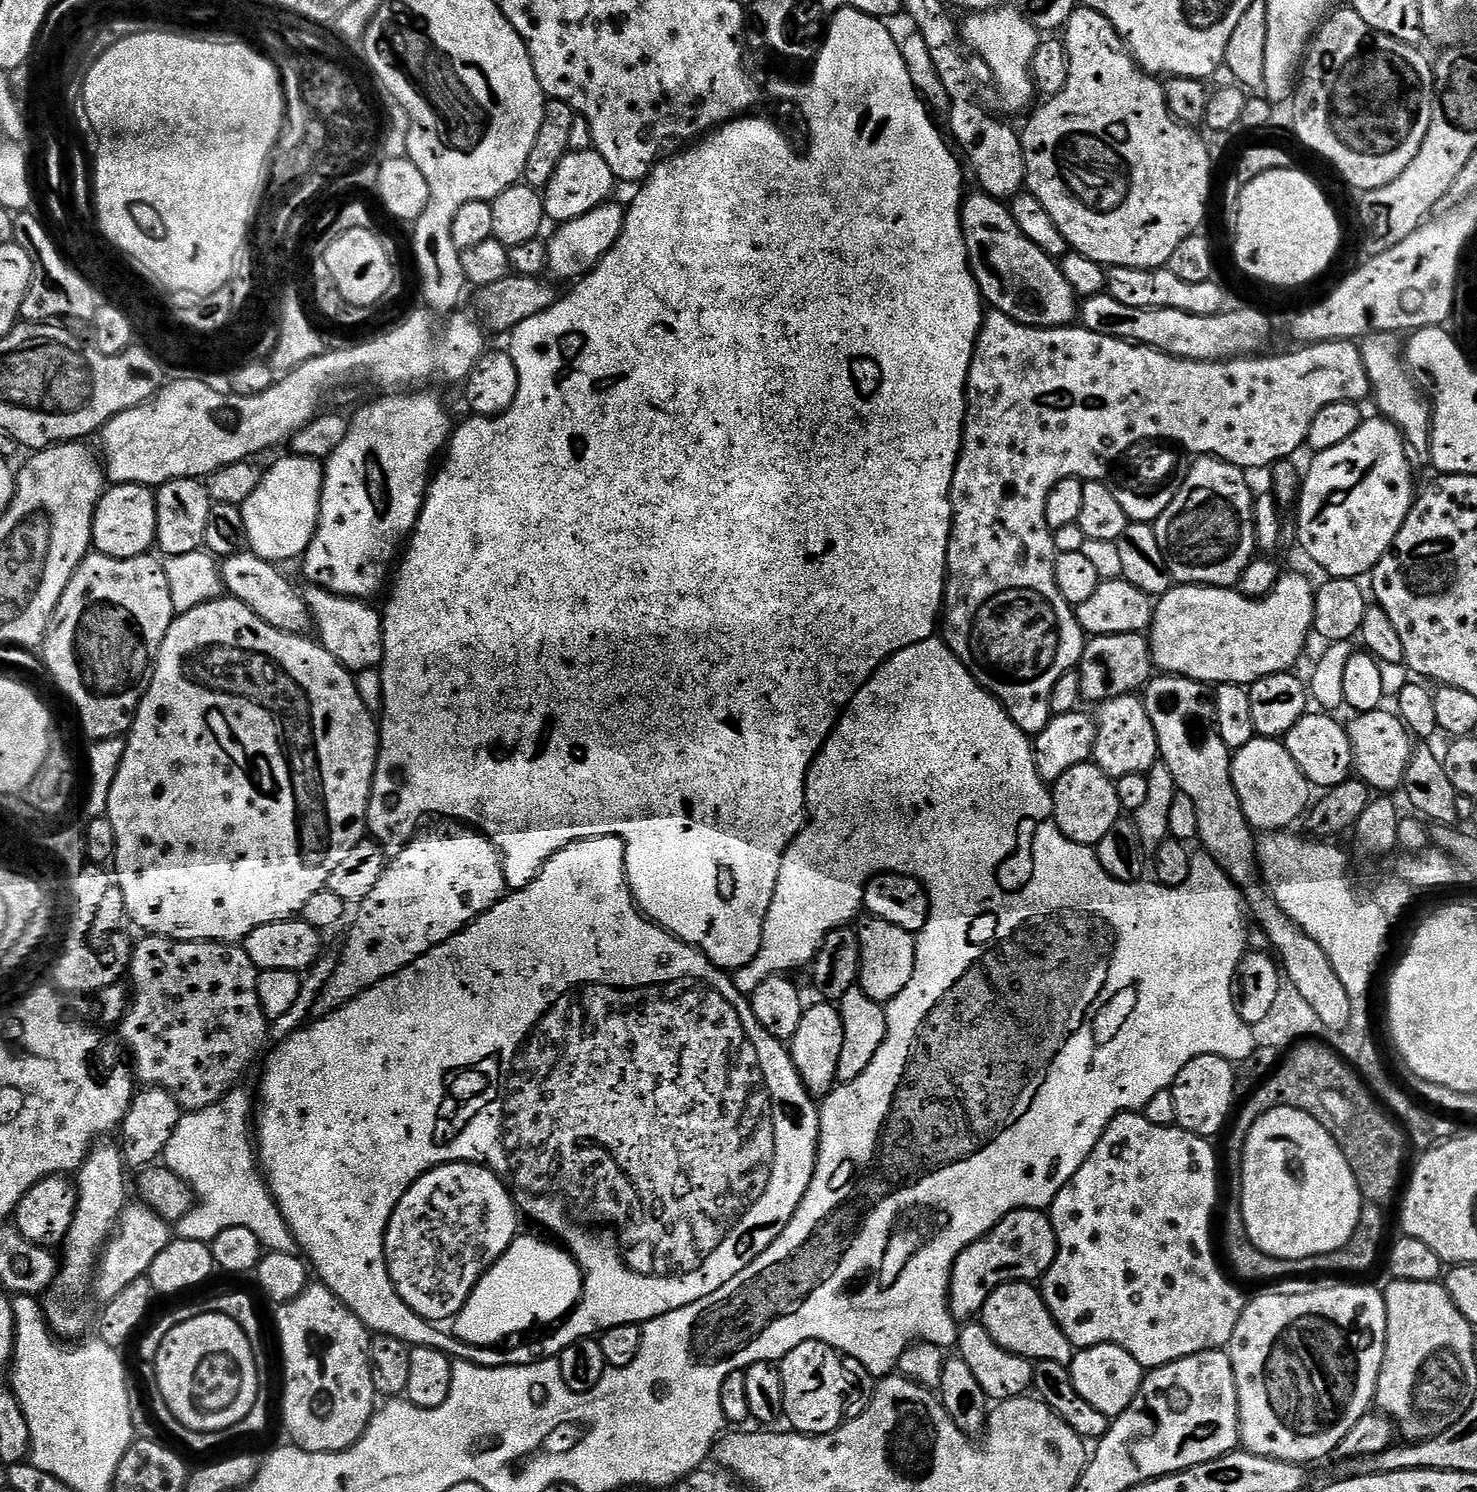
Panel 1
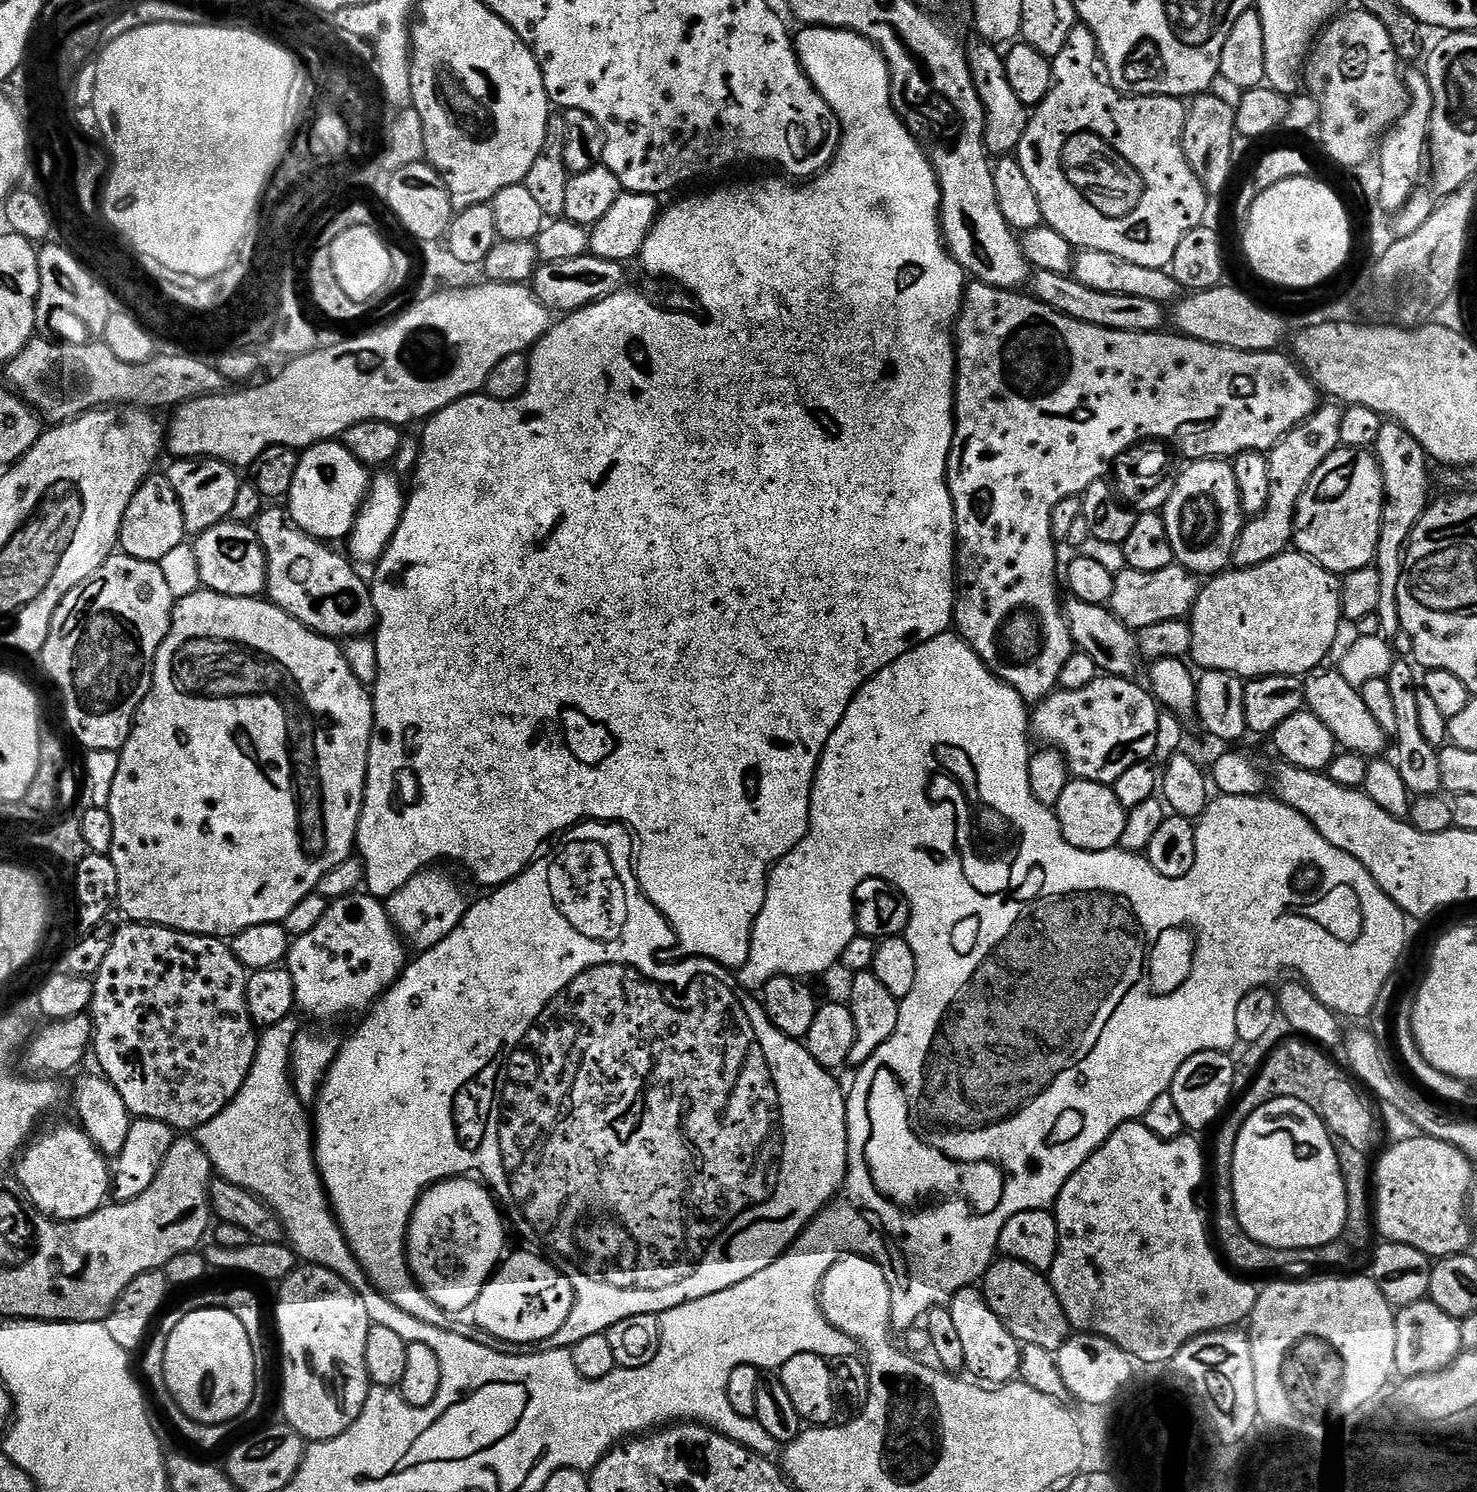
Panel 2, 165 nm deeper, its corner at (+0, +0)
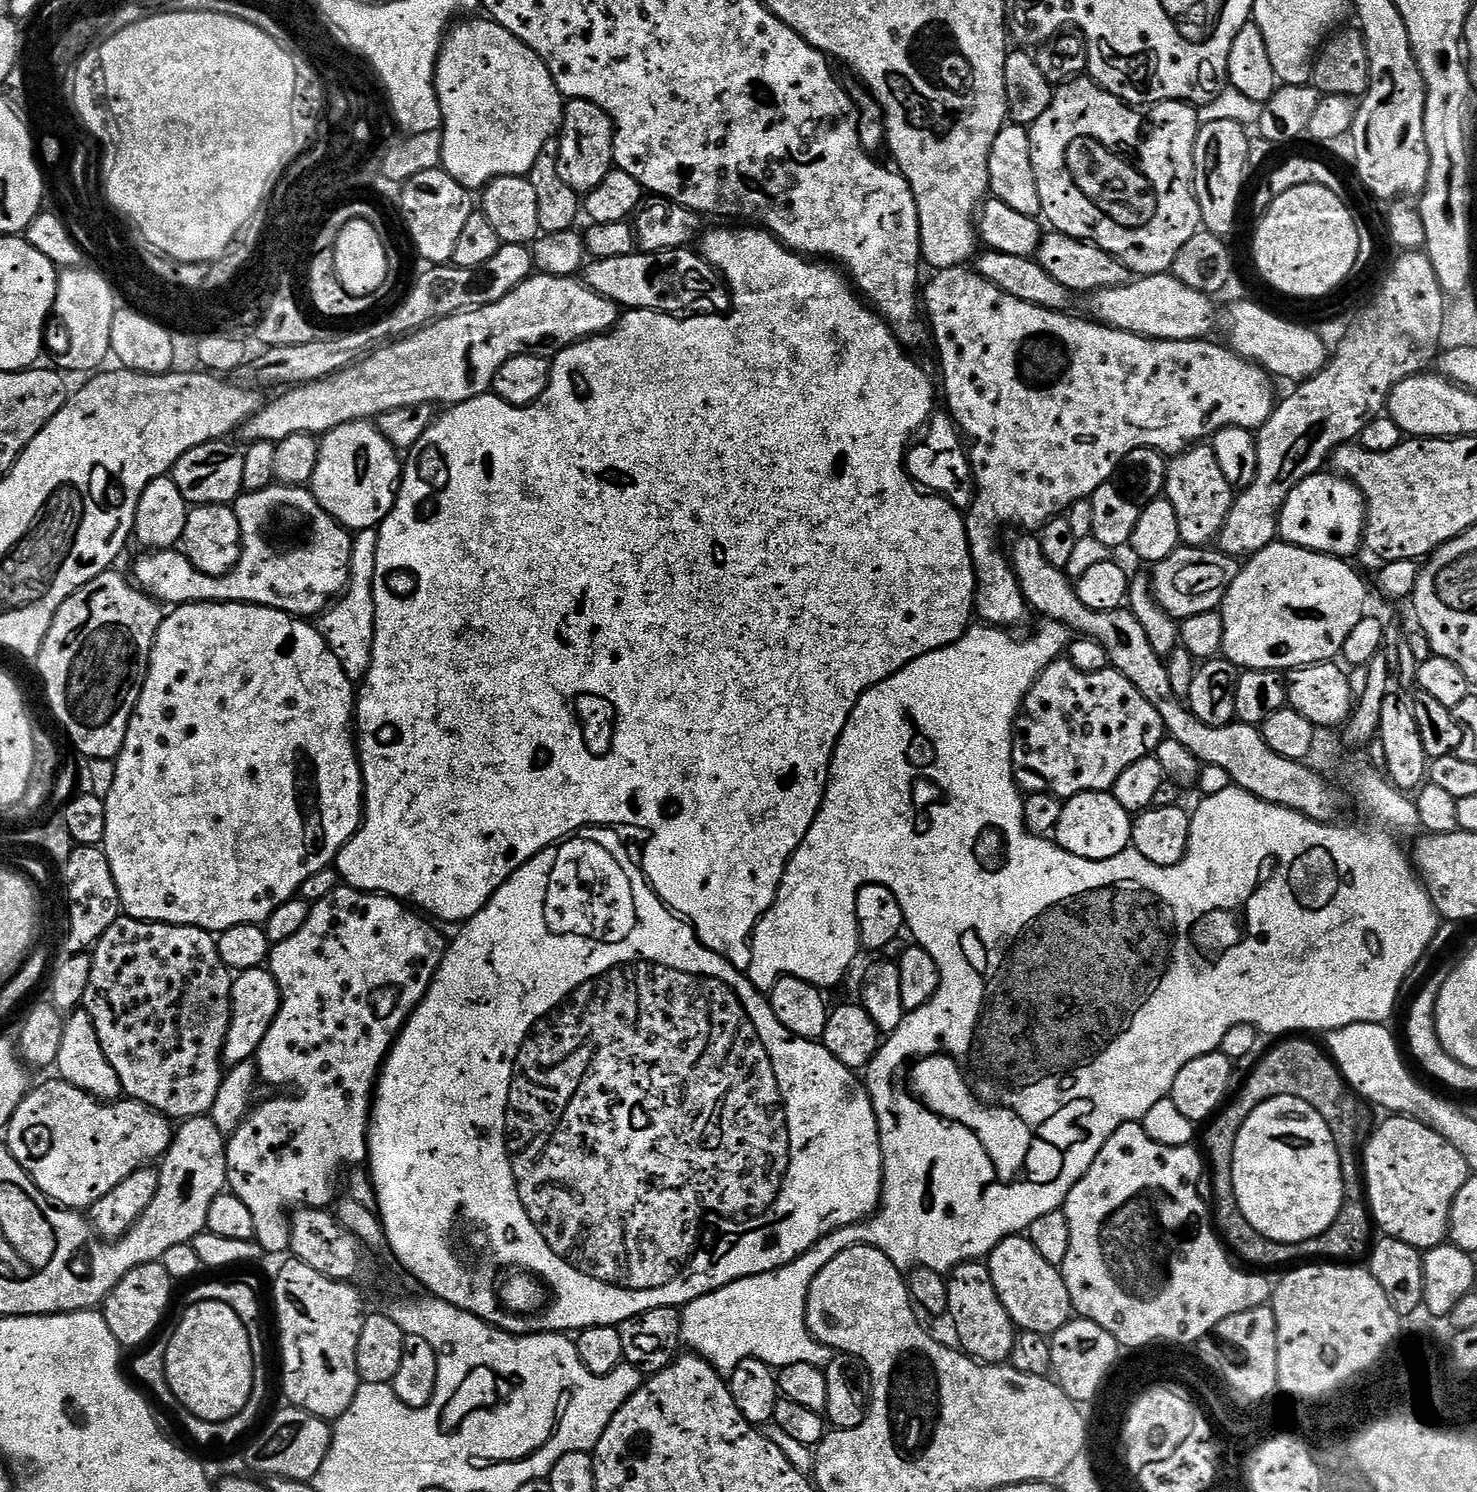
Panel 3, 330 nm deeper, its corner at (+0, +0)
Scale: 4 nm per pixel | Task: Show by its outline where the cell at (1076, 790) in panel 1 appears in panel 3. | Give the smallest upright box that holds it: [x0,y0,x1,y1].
[1054,791,1133,860]

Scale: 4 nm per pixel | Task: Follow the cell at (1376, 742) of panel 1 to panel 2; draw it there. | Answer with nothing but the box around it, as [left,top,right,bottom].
[1303,670,1389,758]

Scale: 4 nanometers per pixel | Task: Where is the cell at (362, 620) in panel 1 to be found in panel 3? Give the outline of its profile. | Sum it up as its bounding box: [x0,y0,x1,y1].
[134,484,353,618]

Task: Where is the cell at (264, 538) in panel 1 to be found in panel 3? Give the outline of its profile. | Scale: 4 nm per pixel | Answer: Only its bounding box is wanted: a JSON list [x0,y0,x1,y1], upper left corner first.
[310,420,402,533]

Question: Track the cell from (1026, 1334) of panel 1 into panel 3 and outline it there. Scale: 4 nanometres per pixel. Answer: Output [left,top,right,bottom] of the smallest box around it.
[986,1235,1073,1337]

